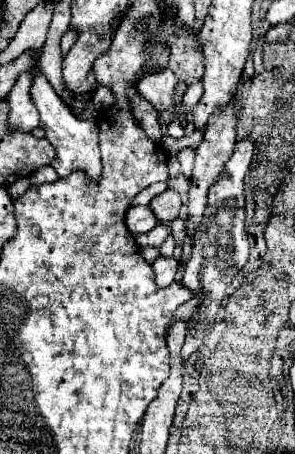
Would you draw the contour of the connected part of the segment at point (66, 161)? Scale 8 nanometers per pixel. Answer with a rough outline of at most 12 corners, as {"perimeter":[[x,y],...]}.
{"perimeter":[[33,76],[31,100],[57,150],[63,178],[99,178],[97,122],[77,120],[49,80]]}

